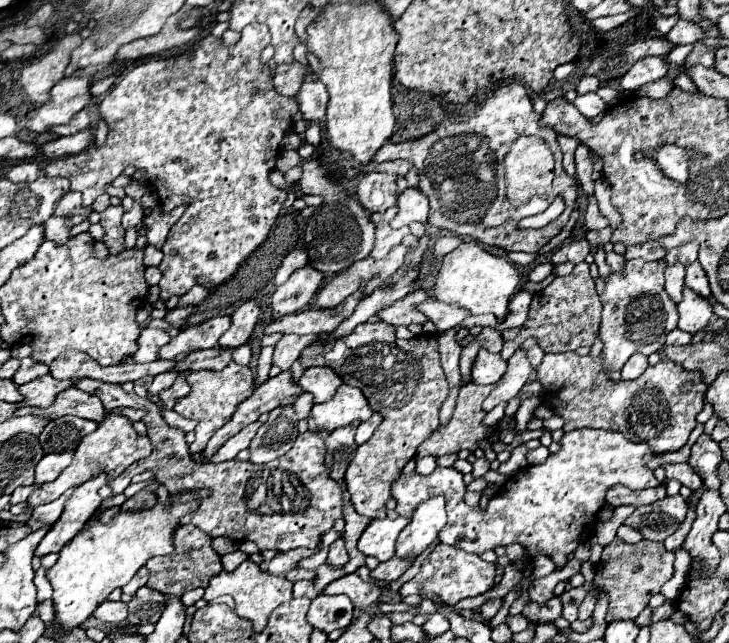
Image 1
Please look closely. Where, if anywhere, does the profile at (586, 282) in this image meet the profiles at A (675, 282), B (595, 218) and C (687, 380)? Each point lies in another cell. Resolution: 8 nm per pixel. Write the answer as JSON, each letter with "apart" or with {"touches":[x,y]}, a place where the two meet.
{"A":"apart","B":"apart","C":{"touches":[560,352]}}

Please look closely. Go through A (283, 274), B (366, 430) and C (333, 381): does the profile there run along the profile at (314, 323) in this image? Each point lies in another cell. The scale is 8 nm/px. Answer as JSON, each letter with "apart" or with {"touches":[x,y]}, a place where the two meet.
{"A":"apart","B":"apart","C":"apart"}

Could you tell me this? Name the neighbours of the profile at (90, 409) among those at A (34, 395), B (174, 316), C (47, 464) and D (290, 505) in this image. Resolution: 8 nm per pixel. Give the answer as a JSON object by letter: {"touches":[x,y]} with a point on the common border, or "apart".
{"A":{"touches":[51,404]},"B":"apart","C":"apart","D":{"touches":[93,395]}}

